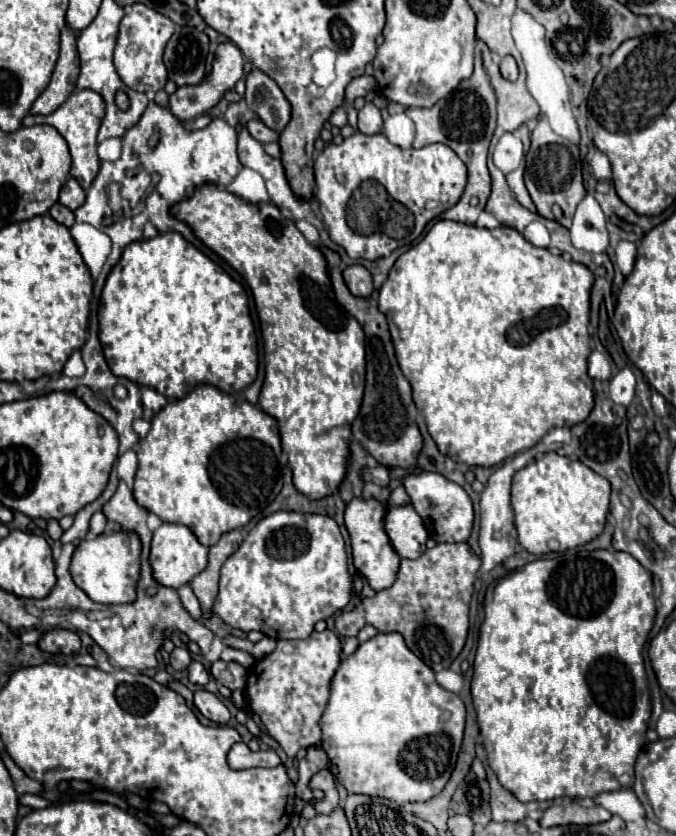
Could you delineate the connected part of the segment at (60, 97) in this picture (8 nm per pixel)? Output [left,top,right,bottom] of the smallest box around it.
[31,28,79,116]

